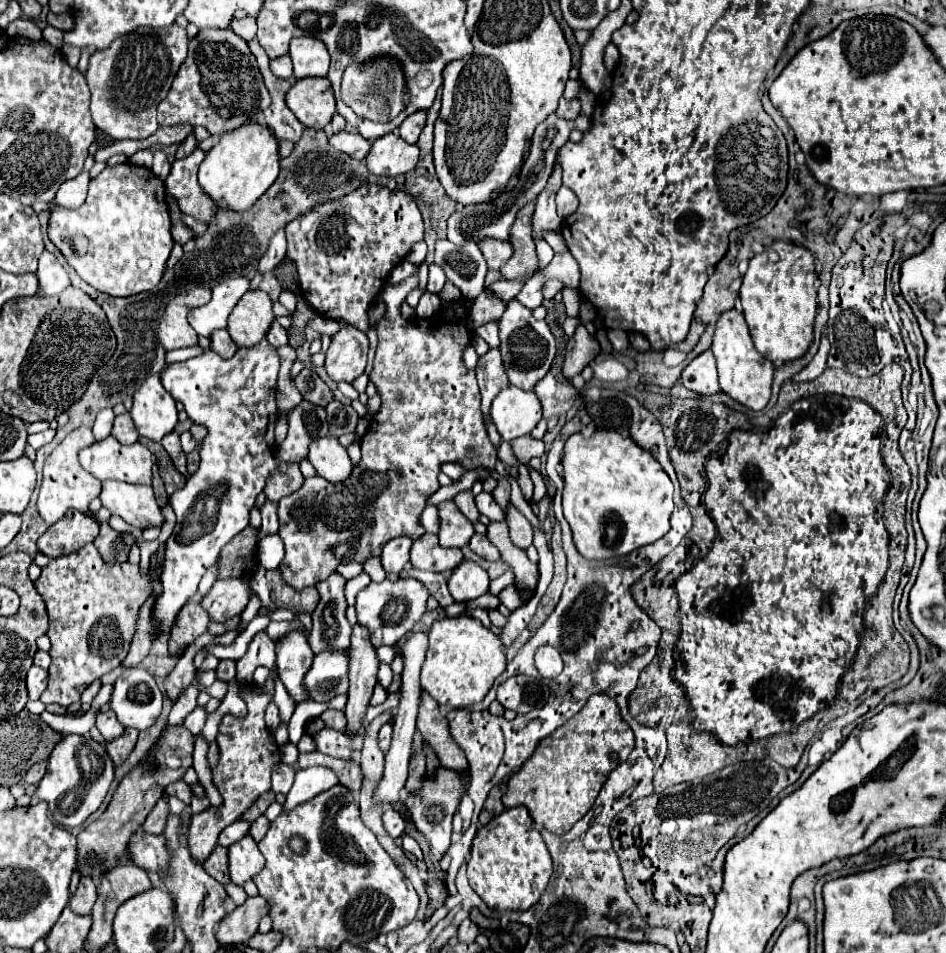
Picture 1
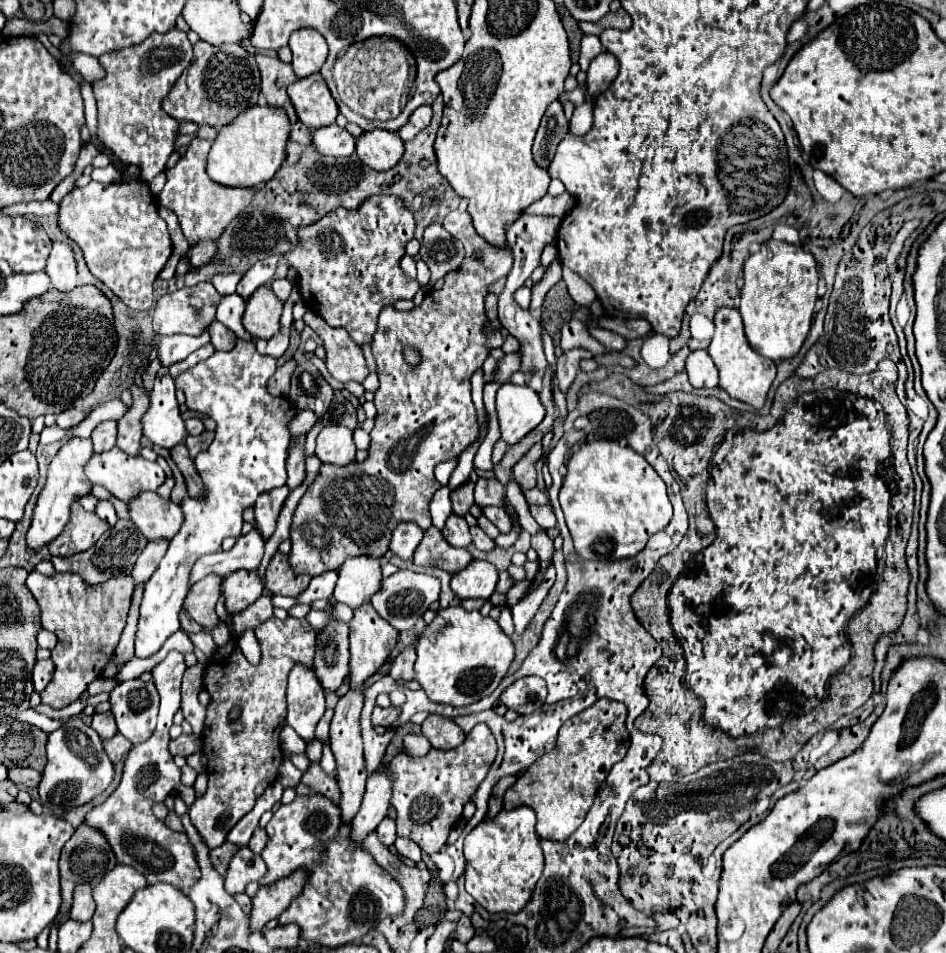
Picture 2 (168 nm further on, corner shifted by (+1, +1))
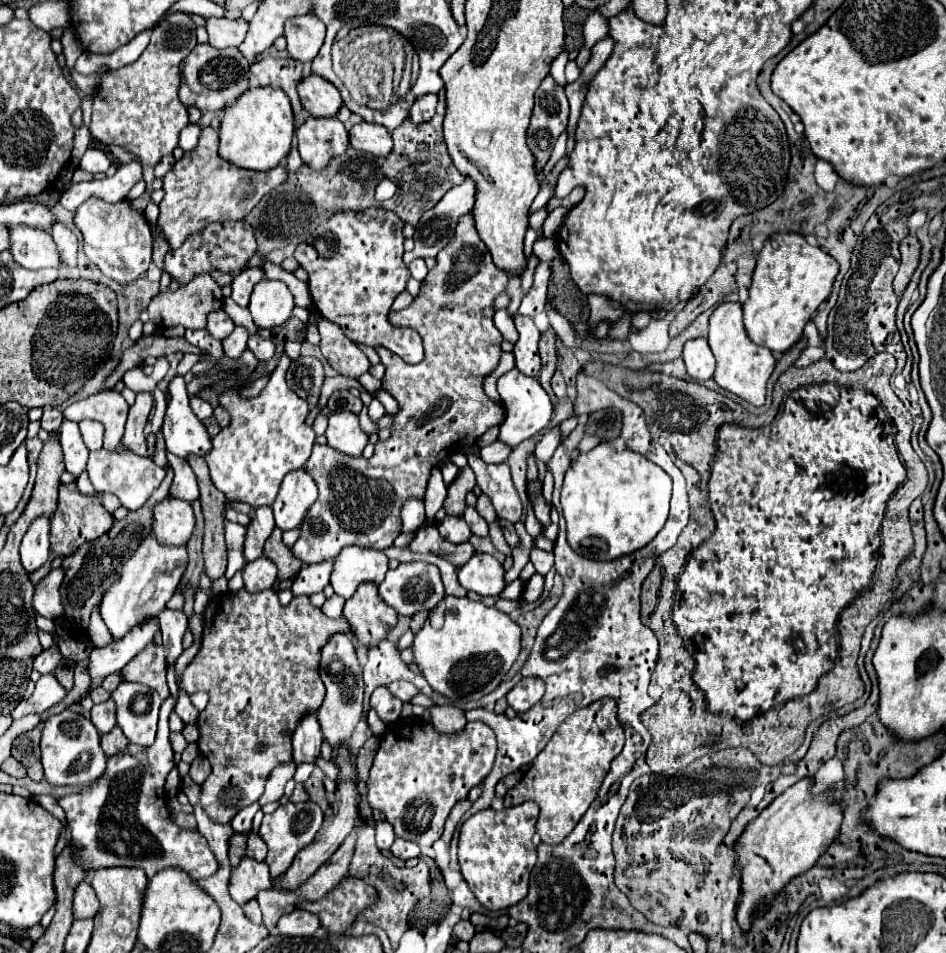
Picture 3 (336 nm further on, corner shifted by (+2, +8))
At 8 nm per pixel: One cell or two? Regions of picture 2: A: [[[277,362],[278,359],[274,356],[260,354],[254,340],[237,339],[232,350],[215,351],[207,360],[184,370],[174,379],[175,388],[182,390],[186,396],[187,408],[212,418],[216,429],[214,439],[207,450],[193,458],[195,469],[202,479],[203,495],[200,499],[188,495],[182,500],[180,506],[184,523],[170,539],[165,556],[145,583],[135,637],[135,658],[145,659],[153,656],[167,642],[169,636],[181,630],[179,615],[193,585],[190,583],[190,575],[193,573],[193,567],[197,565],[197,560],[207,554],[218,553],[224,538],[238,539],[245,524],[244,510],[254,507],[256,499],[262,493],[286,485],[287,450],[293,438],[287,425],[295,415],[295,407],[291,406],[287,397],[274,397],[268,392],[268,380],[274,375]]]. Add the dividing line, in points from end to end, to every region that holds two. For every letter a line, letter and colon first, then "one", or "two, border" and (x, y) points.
A: one

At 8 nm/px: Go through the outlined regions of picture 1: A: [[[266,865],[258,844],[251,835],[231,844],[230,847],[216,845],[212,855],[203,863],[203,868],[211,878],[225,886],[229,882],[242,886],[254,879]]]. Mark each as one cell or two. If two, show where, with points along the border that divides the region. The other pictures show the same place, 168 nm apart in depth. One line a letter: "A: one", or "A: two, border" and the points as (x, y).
A: two, border (228, 847), (227, 870), (230, 881)

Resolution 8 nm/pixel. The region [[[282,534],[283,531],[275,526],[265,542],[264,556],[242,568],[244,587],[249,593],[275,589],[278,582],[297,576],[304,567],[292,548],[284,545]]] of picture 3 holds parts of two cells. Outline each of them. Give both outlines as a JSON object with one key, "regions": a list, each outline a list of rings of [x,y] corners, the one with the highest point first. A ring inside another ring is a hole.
{"regions":[[[[275,526],[264,545],[264,557],[277,566],[278,582],[297,576],[298,571],[304,567],[304,563],[294,555],[292,548],[284,545],[282,534],[283,531]]],[[[264,556],[242,568],[244,587],[249,593],[272,590],[278,584],[277,566]]]]}

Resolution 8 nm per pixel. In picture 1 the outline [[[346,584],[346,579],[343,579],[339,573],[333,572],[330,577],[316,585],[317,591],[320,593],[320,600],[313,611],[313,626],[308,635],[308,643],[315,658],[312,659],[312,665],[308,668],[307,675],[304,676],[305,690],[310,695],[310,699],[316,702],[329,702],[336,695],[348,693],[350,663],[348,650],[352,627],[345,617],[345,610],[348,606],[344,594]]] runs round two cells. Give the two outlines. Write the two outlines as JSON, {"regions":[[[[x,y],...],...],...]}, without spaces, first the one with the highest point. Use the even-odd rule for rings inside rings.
{"regions":[[[[333,572],[330,577],[316,585],[317,591],[320,593],[320,600],[313,611],[313,626],[308,635],[309,646],[315,655],[323,651],[349,650],[352,627],[345,617],[345,610],[348,606],[344,594],[346,584],[346,579],[343,579],[339,573]]],[[[323,651],[315,655],[308,673],[304,676],[305,690],[316,702],[329,702],[349,689],[348,651]]]]}

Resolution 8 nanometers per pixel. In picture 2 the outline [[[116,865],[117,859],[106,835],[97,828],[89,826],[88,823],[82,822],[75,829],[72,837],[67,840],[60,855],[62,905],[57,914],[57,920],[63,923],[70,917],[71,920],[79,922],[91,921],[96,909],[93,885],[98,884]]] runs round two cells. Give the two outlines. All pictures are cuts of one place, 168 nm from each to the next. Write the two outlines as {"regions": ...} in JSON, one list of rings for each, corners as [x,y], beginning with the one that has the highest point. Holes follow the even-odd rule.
{"regions":[[[[82,822],[80,826],[75,829],[72,837],[67,840],[60,855],[59,869],[61,877],[62,905],[57,914],[57,920],[60,923],[63,923],[69,918],[69,910],[73,901],[73,892],[78,884],[98,884],[98,882],[100,882],[110,870],[113,870],[116,865],[117,859],[106,835],[100,830],[97,830],[97,828],[89,826],[88,823]]],[[[90,883],[78,884],[73,892],[73,901],[69,910],[70,919],[79,922],[91,921],[95,909],[93,885]]]]}

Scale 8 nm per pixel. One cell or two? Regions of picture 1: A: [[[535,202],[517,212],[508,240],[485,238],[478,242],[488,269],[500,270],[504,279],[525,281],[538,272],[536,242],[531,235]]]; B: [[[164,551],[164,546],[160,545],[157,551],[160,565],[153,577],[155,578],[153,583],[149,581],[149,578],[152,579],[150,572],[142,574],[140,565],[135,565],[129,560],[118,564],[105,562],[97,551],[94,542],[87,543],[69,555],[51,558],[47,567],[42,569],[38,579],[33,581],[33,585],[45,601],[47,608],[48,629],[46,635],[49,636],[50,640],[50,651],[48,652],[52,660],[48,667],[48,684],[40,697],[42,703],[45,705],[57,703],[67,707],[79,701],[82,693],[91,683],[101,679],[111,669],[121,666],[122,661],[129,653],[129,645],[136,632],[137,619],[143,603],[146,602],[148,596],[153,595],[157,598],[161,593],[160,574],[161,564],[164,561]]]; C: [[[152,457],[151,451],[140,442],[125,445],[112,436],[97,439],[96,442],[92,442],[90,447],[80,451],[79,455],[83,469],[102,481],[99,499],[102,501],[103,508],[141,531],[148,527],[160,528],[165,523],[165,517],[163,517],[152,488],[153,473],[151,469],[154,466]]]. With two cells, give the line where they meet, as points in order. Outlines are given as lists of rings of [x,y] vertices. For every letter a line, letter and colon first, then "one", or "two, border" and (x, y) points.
A: two, border (508, 240), (513, 252), (500, 269)
B: one
C: two, border (102, 482), (113, 479), (138, 485), (149, 484), (151, 486)

